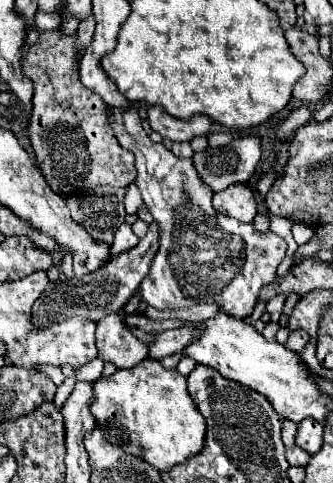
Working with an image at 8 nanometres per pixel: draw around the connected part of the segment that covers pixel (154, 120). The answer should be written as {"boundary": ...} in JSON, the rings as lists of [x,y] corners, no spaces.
{"boundary":[[[159,105],[147,109],[147,121],[153,131],[157,131],[163,139],[171,139],[171,141],[191,141],[193,137],[207,135],[213,129],[211,119],[205,115],[195,115],[187,121],[181,121],[171,117]]]}

